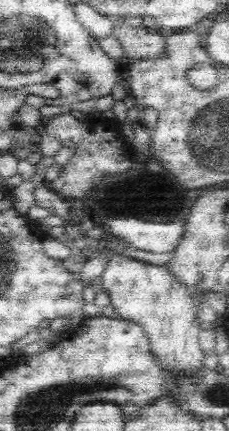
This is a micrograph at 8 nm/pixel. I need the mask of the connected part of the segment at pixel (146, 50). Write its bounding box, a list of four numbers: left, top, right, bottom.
[112,24,166,60]

